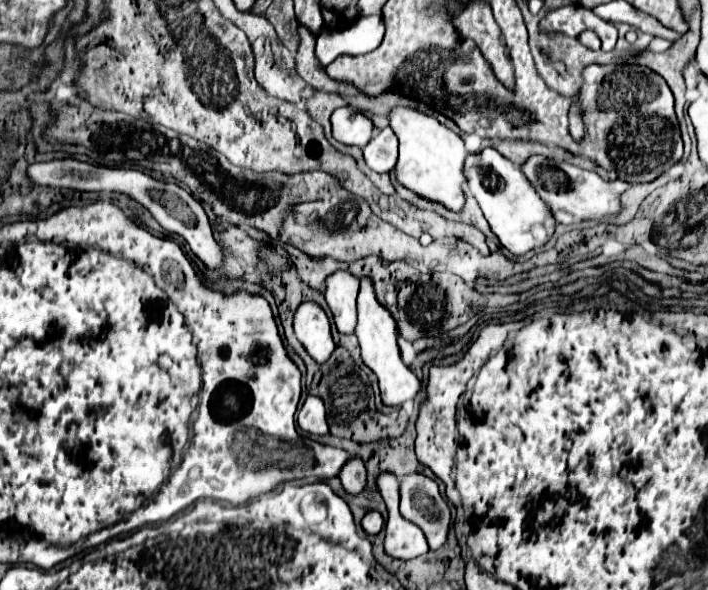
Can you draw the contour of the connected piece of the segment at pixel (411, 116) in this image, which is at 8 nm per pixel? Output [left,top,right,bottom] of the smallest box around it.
[389,107,469,213]

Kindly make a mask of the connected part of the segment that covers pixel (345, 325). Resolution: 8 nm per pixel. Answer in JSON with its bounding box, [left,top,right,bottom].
[327,271,357,335]

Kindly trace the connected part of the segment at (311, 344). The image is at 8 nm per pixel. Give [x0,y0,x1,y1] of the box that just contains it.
[295,303,335,363]

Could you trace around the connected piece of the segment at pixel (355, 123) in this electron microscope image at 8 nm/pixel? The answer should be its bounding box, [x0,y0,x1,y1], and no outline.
[331,109,373,147]

